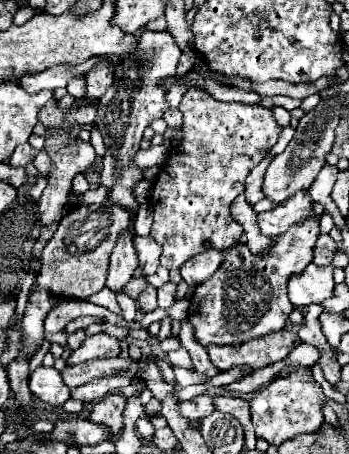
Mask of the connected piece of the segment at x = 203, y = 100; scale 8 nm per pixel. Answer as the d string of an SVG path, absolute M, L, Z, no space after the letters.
M190 89L178 107L184 115L182 131L184 141L172 149L172 155L160 171L158 181L152 185L154 199L152 201L152 237L158 239L162 245L162 257L160 263L166 269L178 269L182 267L190 257L206 251L206 247L212 247L216 251L226 251L234 247L242 237L242 227L230 217L230 203L244 193L244 179L250 173L250 169L264 159L266 151L274 147L278 141L278 135L282 127L274 121L272 109L264 109L260 105L246 105L246 103L222 103L212 99L208 93L200 89Z

